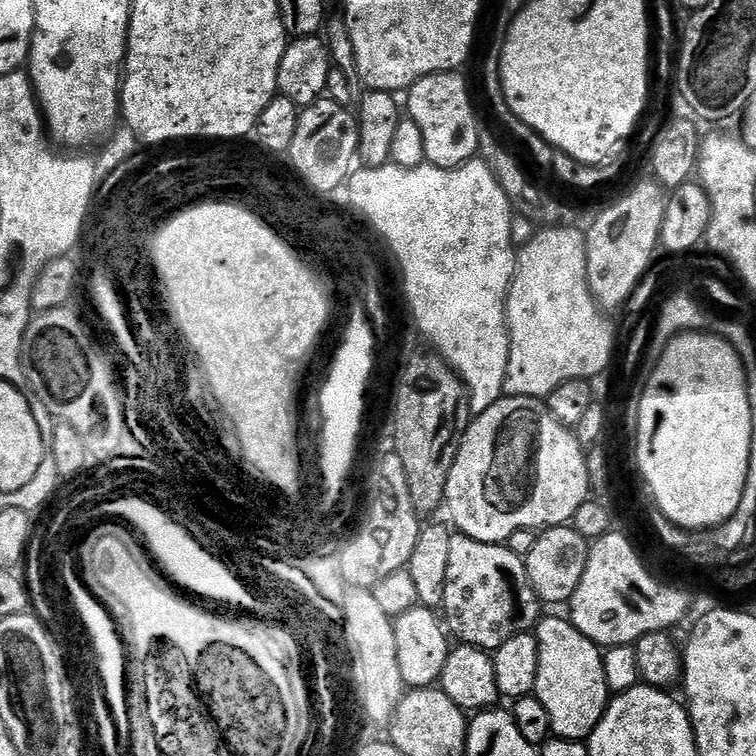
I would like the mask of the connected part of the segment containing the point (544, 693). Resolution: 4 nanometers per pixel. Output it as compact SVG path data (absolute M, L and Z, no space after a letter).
M568 618L561 624L552 624L552 632L548 632L548 623L541 619L534 628L534 635L538 642L538 678L534 695L538 702L542 702L546 714L550 714L552 736L562 740L587 741L598 722L602 722L610 699L601 649L593 644L590 638L586 638L586 634L577 630Z

